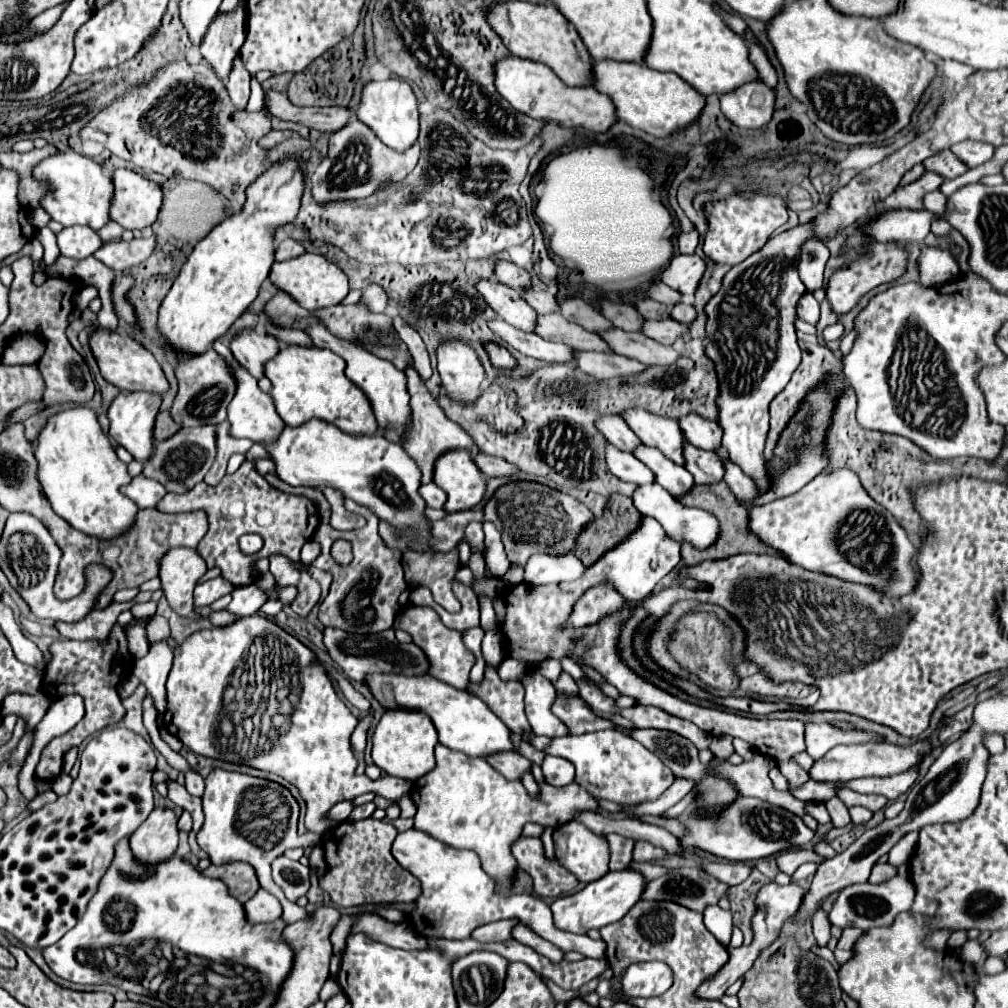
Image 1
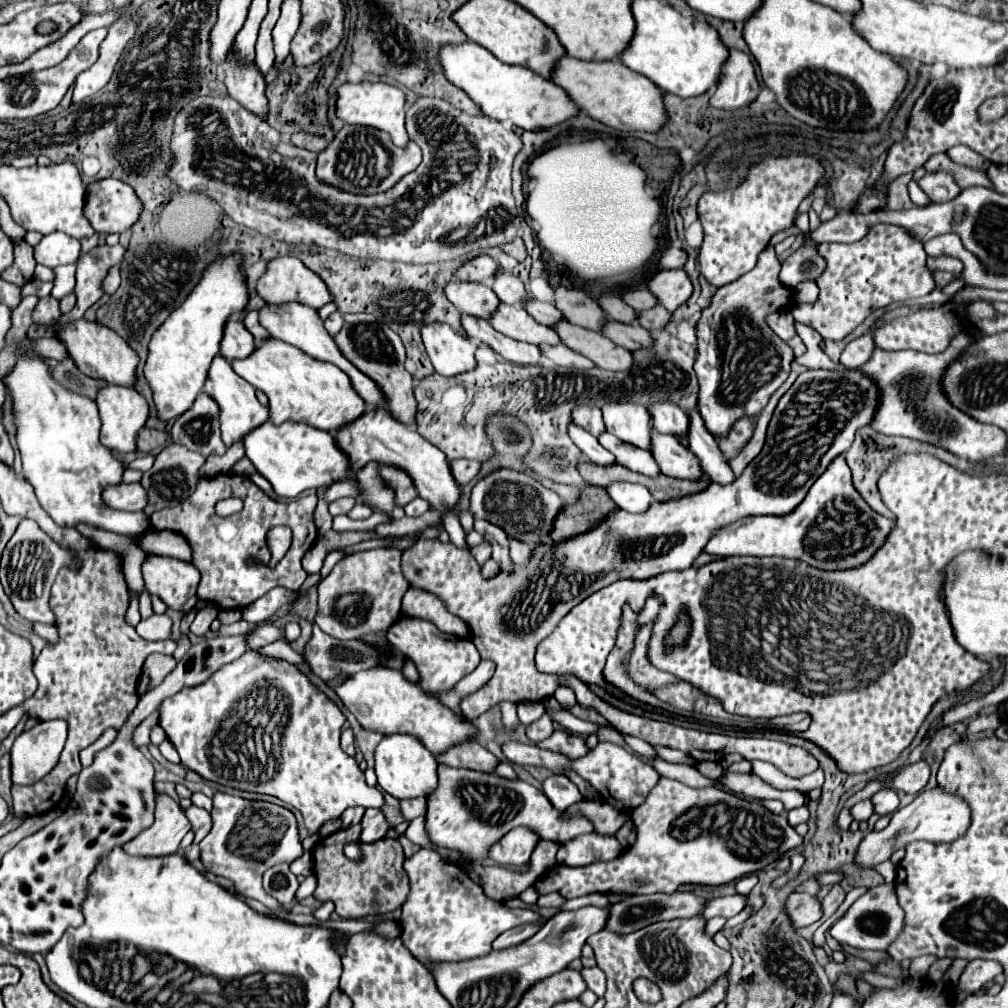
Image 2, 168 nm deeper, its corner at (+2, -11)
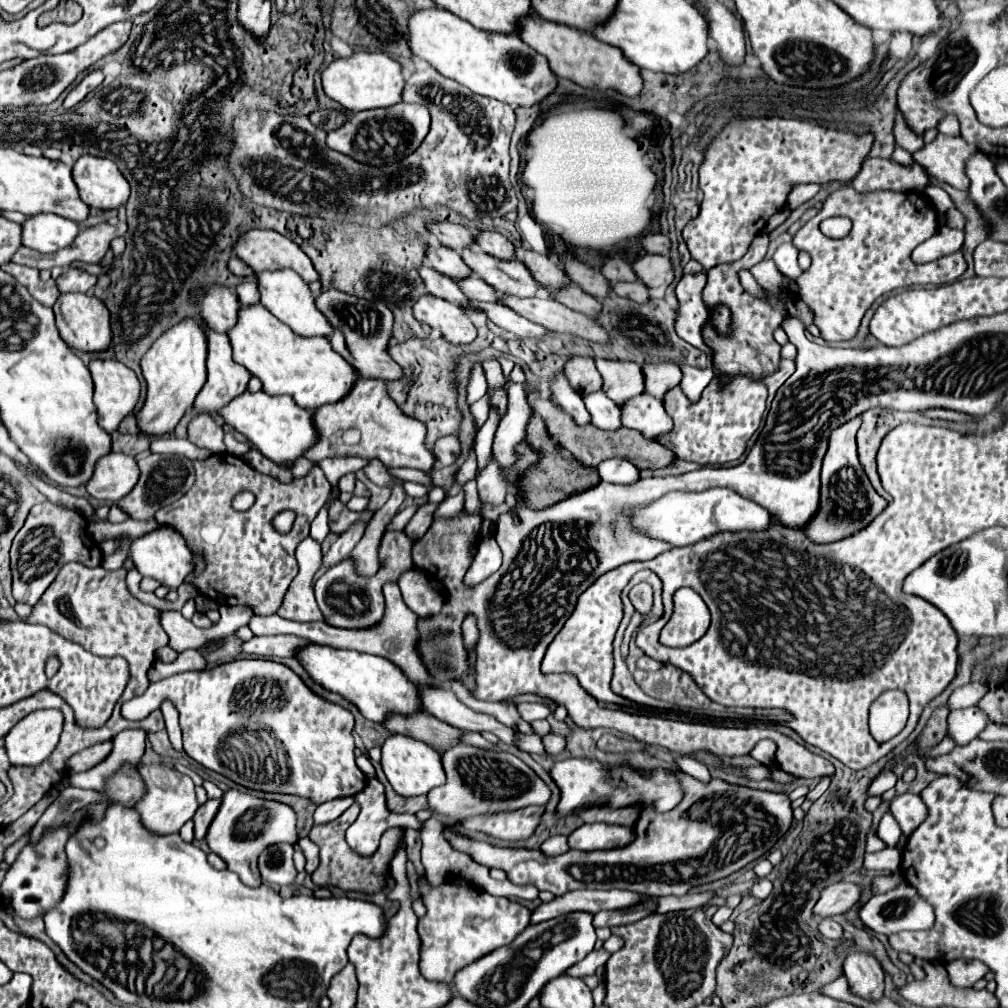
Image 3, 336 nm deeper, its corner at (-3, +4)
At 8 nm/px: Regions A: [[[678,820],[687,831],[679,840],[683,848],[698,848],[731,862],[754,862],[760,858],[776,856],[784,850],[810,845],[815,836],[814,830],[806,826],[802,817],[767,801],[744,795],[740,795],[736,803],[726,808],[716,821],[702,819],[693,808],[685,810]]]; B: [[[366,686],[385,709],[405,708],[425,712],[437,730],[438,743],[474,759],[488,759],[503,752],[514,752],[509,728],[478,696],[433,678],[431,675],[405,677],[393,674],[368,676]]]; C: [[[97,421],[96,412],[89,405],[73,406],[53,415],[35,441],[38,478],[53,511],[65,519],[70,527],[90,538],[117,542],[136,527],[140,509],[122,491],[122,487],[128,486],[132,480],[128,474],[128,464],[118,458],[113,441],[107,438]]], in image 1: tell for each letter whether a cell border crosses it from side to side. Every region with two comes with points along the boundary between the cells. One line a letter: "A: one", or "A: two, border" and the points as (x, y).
A: one
B: one
C: one

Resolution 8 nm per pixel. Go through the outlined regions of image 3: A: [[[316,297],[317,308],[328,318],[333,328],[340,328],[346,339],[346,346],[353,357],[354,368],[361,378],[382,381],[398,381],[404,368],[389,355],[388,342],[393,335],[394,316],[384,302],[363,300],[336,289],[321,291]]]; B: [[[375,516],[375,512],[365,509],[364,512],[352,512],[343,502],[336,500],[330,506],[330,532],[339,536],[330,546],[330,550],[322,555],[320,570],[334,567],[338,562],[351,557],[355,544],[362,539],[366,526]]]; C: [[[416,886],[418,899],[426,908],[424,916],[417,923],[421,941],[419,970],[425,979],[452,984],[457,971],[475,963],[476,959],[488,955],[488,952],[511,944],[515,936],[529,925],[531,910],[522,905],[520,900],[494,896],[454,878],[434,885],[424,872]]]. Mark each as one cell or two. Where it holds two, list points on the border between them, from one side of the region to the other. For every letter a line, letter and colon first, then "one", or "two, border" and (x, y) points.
A: one
B: two, border (367, 524), (363, 522), (354, 523), (339, 537)
C: one

